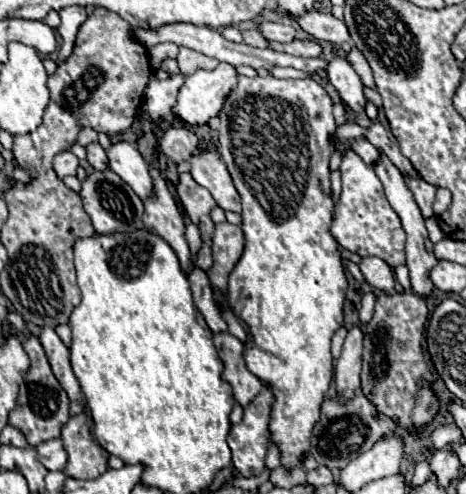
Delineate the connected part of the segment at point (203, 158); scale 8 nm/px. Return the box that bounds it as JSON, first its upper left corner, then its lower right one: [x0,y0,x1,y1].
[188,141,240,213]

